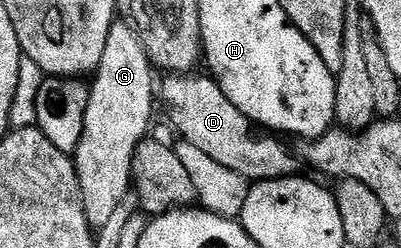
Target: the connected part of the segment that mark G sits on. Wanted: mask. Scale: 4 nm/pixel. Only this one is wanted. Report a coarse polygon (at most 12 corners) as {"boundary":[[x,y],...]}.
{"boundary":[[113,22],[74,155],[86,220],[129,197],[152,59]]}

